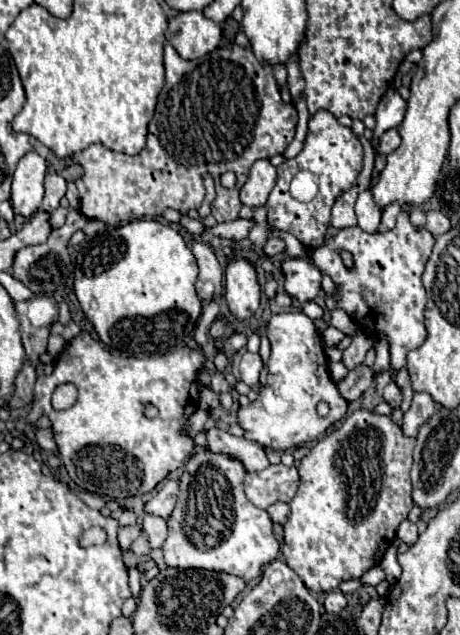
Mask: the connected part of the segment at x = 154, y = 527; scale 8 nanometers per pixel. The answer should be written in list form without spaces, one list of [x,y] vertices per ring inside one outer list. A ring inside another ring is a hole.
[[[144,517],[142,521],[142,531],[146,533],[148,537],[148,545],[150,549],[158,549],[164,545],[166,541],[166,535],[168,535],[168,529],[166,529],[166,521],[162,517]]]

